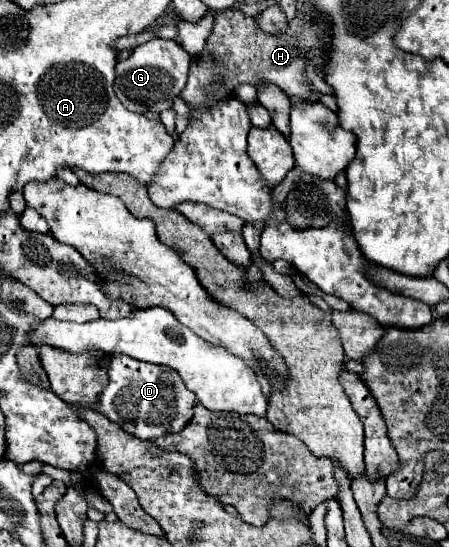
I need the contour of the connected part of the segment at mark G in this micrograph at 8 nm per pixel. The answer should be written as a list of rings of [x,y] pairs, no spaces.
[[[151,39],[133,49],[131,57],[119,61],[115,67],[115,95],[119,101],[133,113],[161,113],[171,109],[173,99],[187,83],[191,57],[177,45],[175,41],[167,39]]]

